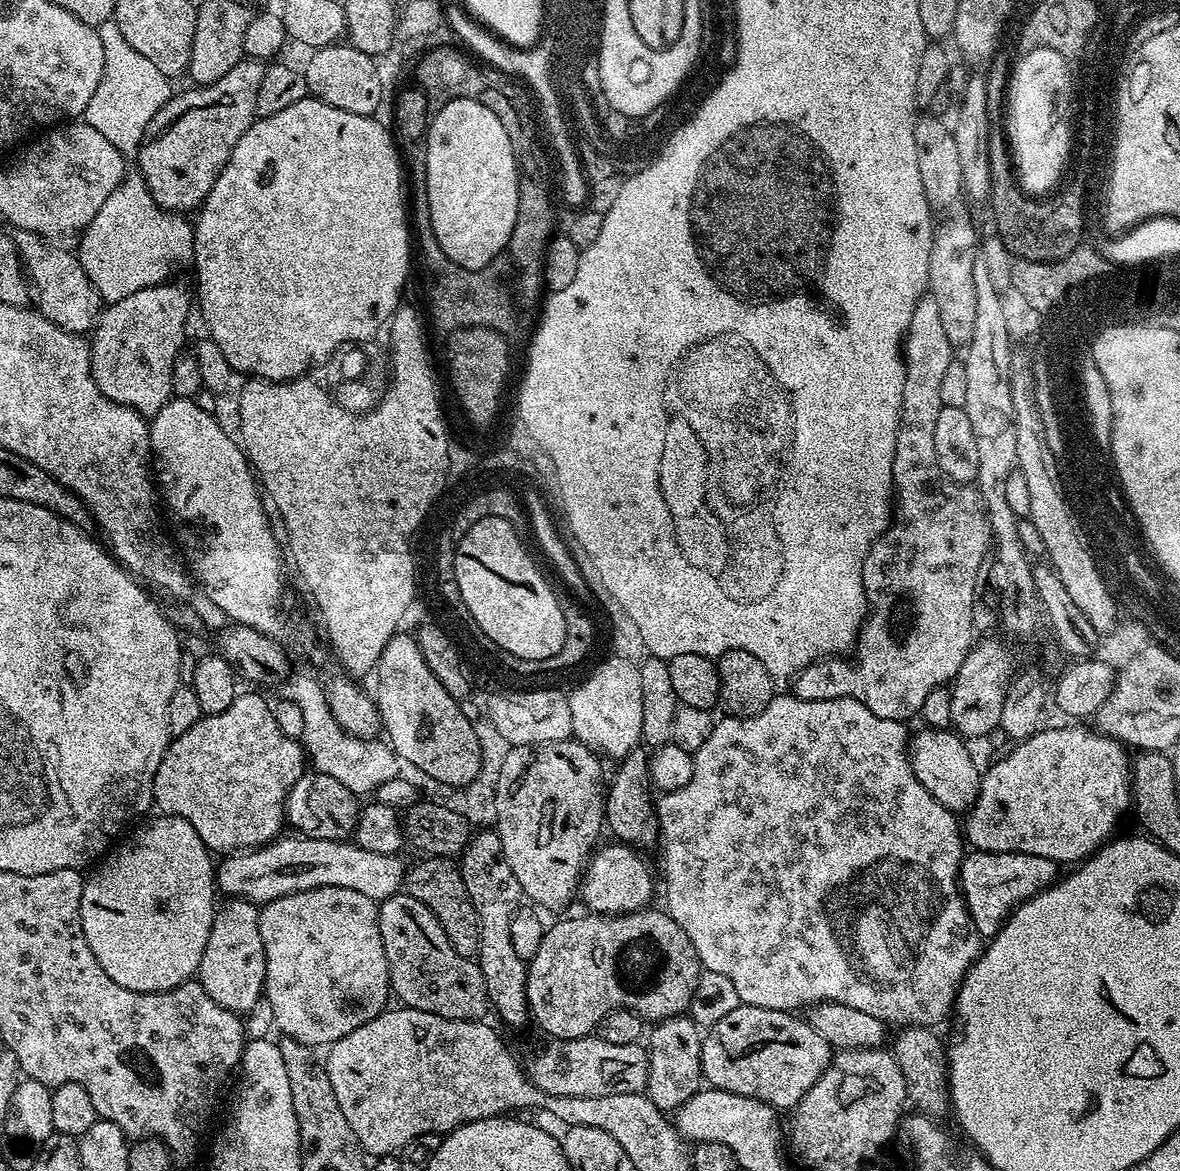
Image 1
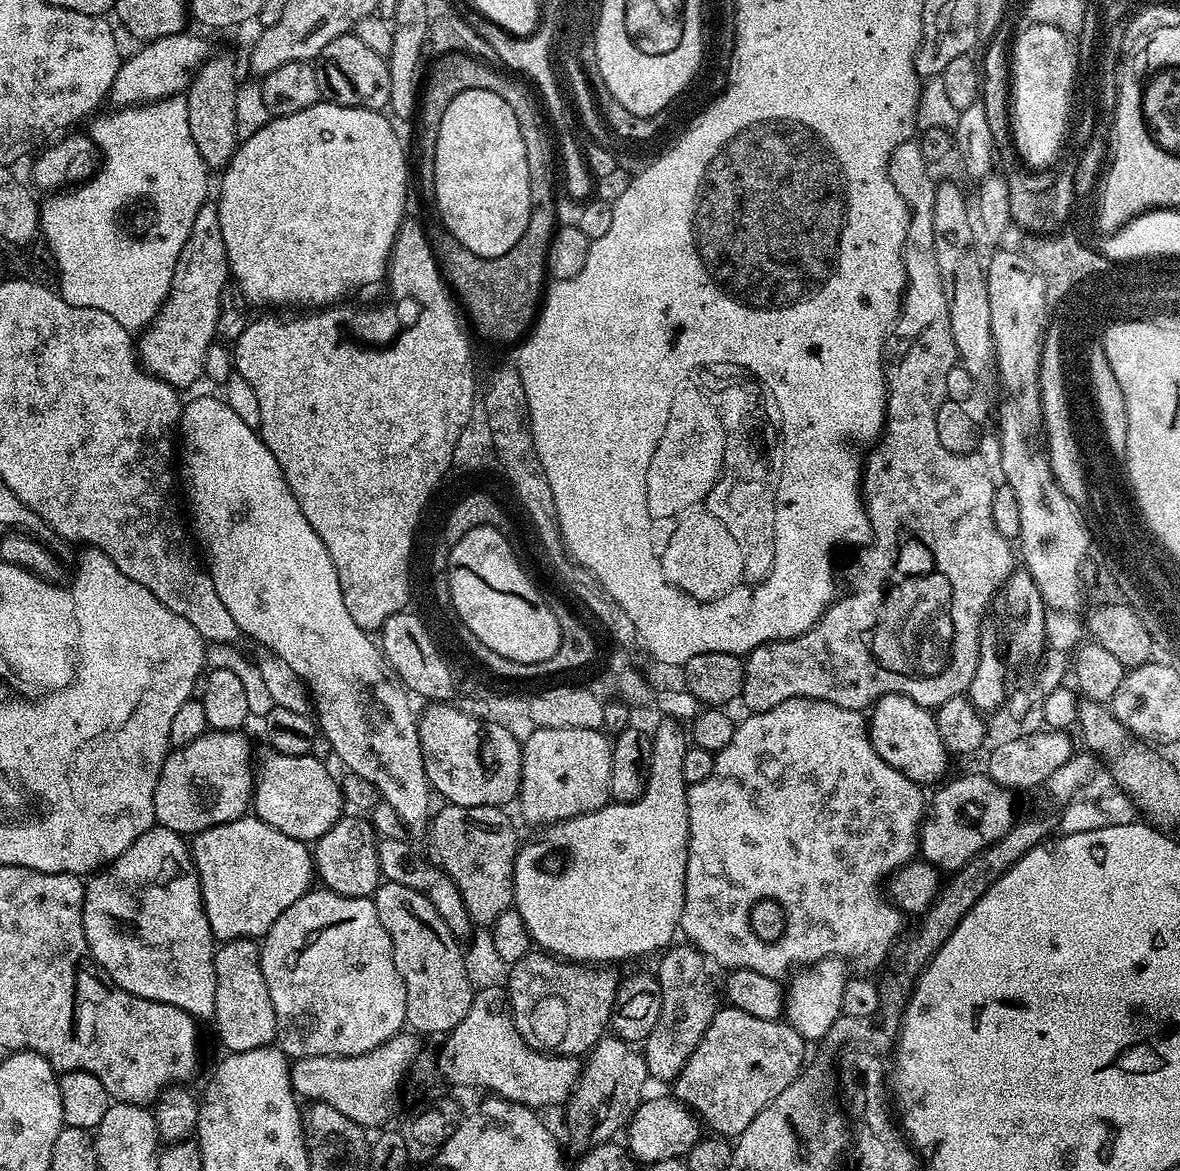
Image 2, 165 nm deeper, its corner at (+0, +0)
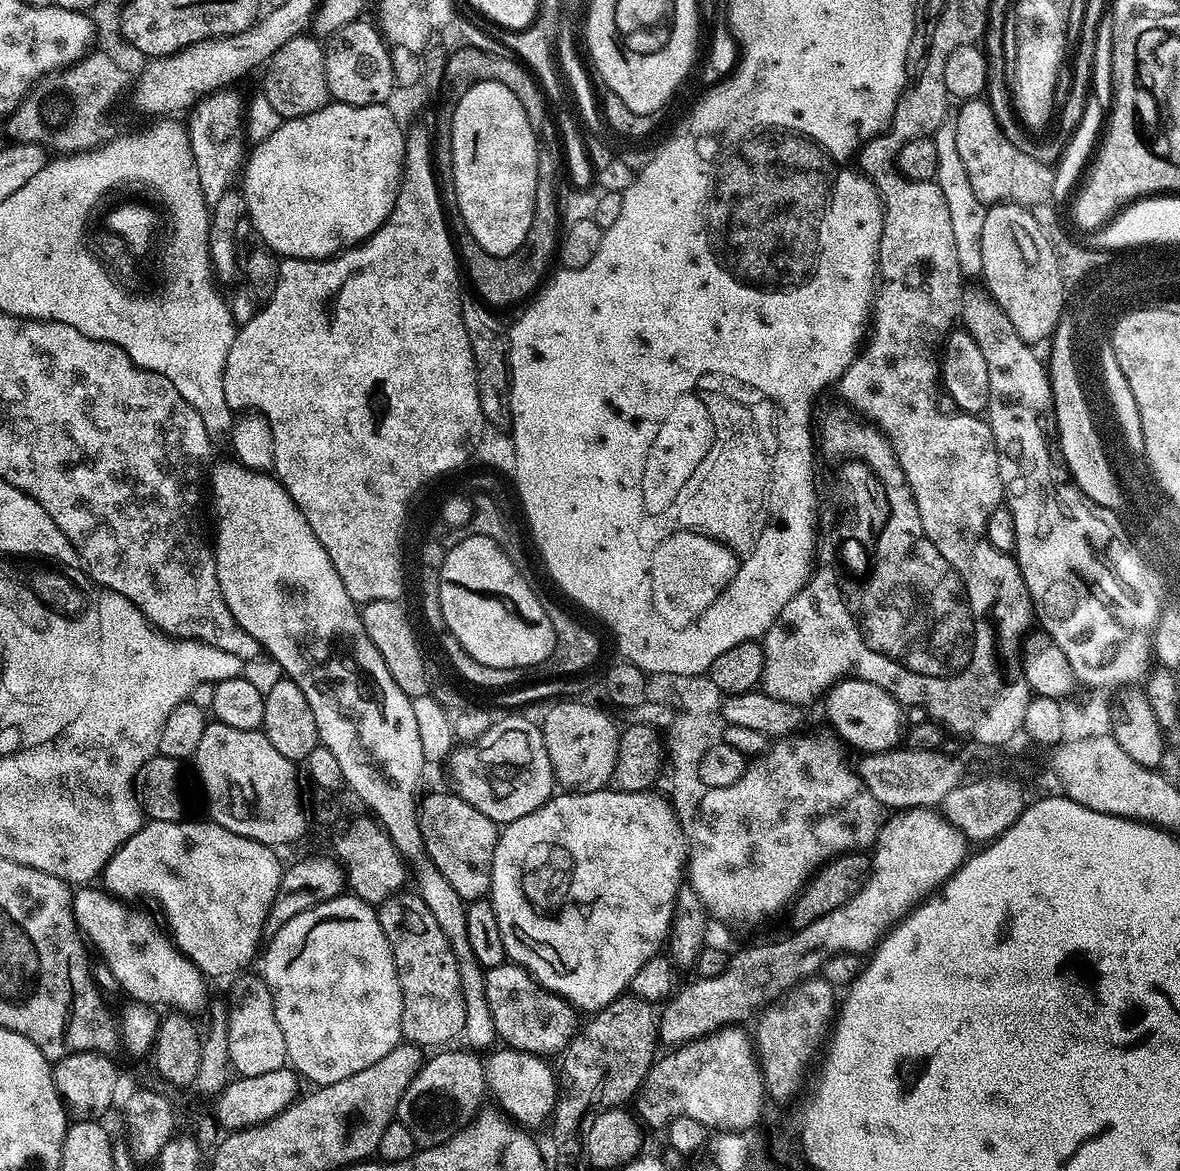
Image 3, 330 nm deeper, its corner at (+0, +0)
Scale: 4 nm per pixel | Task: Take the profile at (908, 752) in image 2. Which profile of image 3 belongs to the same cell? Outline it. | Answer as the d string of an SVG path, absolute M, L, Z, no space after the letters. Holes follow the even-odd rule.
M855 678L841 680L827 692L827 700L828 720L837 732L835 735L845 745L853 744L854 747L861 748L861 753L869 754L888 752L901 743L906 732L904 716L900 713L902 705L889 692L882 690L882 686L874 686L874 682Z

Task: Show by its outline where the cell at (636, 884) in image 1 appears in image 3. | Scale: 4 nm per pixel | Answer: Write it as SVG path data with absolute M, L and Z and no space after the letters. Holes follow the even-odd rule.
M601 790L599 792L574 792L553 795L541 808L503 825L496 840L492 863L492 887L490 899L494 914L498 914L498 930L502 930L502 946L507 959L525 968L542 985L567 1000L581 1013L595 1014L607 1004L614 1002L629 991L634 974L646 966L649 958L665 947L668 928L672 924L672 911L676 895L686 880L686 861L690 855L690 844L686 839L685 825L680 823L667 795L659 796L656 790L646 792L622 792Z

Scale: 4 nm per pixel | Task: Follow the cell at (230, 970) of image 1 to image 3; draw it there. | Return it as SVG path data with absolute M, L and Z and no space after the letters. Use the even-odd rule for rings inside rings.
M240 974L231 981L226 995L226 1007L228 1010L228 1033L230 1034L230 1058L229 1065L237 1068L240 1076L253 1076L254 1074L270 1074L270 1070L278 1070L288 1064L286 1054L286 1038L282 1038L282 1029L274 1018L274 1002L270 990L266 986L263 975L248 976Z

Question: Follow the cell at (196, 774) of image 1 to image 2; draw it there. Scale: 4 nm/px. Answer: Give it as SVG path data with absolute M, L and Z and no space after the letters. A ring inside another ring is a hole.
M209 730L186 746L169 751L164 759L158 782L154 786L155 823L181 834L195 834L226 822L234 822L249 811L254 783L254 756L243 731L218 732Z

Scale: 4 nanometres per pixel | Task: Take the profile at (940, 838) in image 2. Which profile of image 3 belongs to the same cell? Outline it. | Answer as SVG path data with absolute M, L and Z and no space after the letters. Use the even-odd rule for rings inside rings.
M935 807L906 808L903 811L893 811L889 816L892 817L889 820L887 817L880 825L880 833L871 853L872 872L862 890L858 890L858 894L854 894L852 900L847 900L842 906L838 906L838 910L830 910L830 914L814 922L797 927L797 932L785 940L742 949L737 956L733 955L729 959L728 966L722 974L714 978L696 978L693 984L684 989L681 987L663 1005L664 1013L659 1013L659 1039L664 1044L668 1043L668 1046L679 1046L689 1044L699 1036L706 1036L718 1028L736 1026L744 1022L740 1020L751 1021L761 1010L777 1003L782 996L791 992L797 984L813 979L832 956L838 956L843 952L871 953L917 904L933 895L968 859L969 841L947 820L944 813Z

